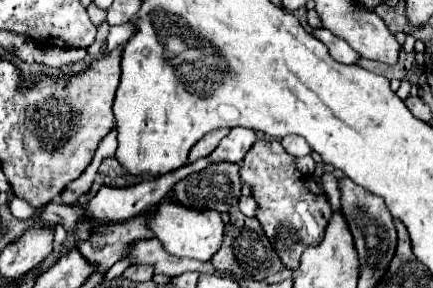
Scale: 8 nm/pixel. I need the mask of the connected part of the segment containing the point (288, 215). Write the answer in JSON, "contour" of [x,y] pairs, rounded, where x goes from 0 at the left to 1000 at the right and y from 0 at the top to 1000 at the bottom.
{"contour":[[[594,483],[584,510],[570,524],[552,594],[557,628],[575,642],[580,677],[598,712],[594,760],[603,788],[612,795],[654,920],[672,941],[691,927],[695,885],[714,851],[732,851],[737,837],[746,837],[755,767],[769,740],[755,684],[709,663],[709,615],[681,580],[681,559],[686,545],[663,538],[663,524],[654,524],[649,490]]]}

